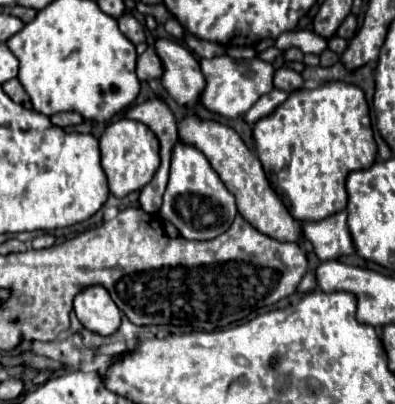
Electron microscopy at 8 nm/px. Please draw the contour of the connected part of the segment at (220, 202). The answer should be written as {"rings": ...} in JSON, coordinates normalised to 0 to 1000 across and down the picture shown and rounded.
{"rings":[[[446,354],[446,364],[435,369],[430,443],[405,532],[425,552],[435,552],[466,592],[542,592],[587,557],[597,527],[592,483],[567,463],[552,428],[532,413],[527,394],[496,364]]]}

